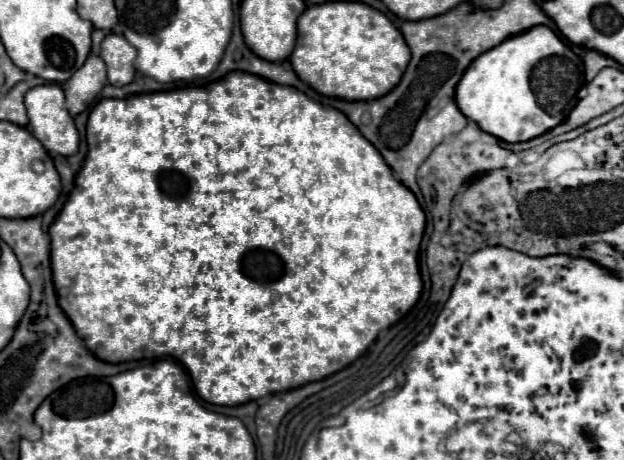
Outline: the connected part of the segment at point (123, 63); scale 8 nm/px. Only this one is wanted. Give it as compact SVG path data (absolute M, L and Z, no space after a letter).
M107 34L101 42L103 62L107 64L107 78L113 86L125 86L135 76L135 48L121 34Z

